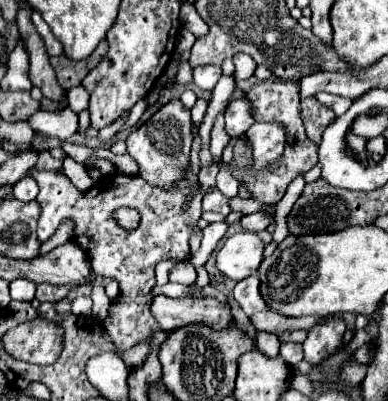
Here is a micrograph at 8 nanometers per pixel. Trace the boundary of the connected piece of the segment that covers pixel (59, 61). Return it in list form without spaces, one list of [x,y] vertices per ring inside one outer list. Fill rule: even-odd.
[[[102,40],[96,50],[82,62],[74,62],[74,60],[68,60],[66,56],[56,56],[56,58],[50,58],[50,64],[52,68],[56,70],[56,76],[58,76],[58,82],[64,90],[72,88],[72,86],[78,86],[84,76],[102,60],[102,56],[106,54],[106,40]]]

